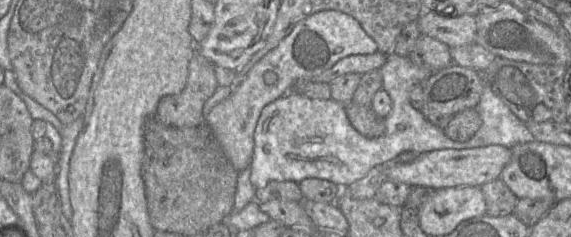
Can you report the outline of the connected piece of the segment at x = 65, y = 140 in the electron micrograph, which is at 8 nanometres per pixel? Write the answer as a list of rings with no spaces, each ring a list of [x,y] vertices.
[[[19,93],[19,97],[26,104],[33,120],[44,120],[46,122],[45,136],[52,142],[52,154],[56,158],[57,168],[70,170],[70,159],[75,147],[79,133],[83,129],[84,117],[78,117],[68,125],[61,121],[44,106],[33,100],[30,96],[25,97]]]

